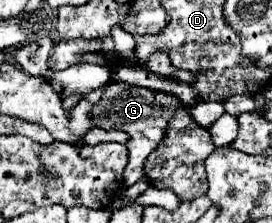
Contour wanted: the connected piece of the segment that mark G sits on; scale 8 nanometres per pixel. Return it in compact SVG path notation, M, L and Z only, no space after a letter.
M110 81L108 89L100 97L100 101L92 107L92 121L96 121L96 127L120 129L120 131L128 133L128 145L126 147L130 151L130 161L128 161L126 171L124 171L124 183L128 187L144 177L142 165L144 165L146 157L154 151L154 147L160 143L160 139L164 137L166 125L170 121L170 113L176 111L178 107L182 107L182 103L168 93L150 91L150 89L134 87L134 85L120 83L120 81Z

